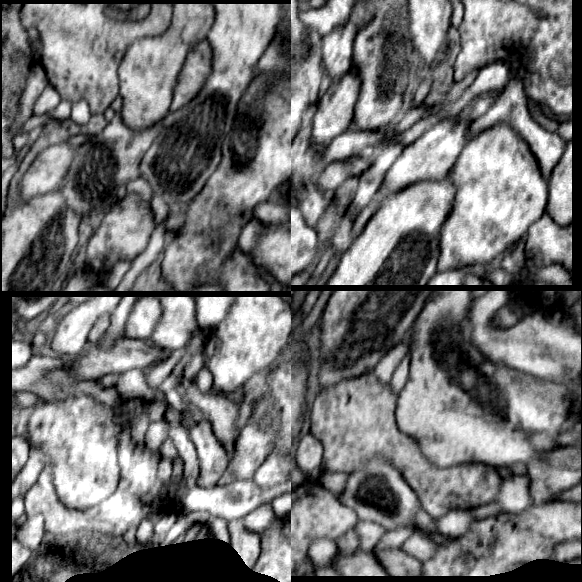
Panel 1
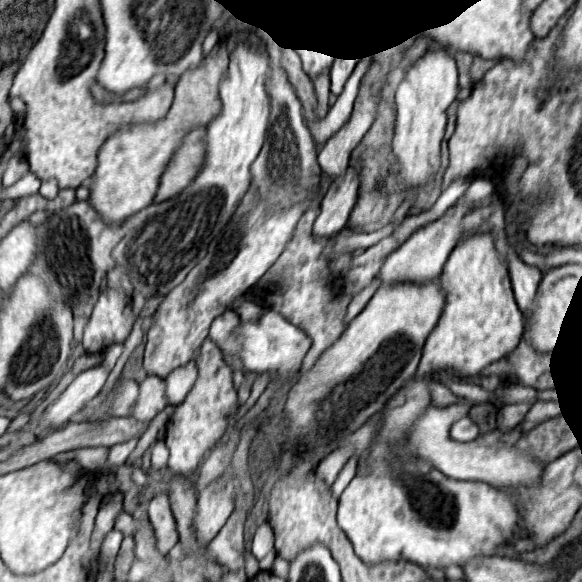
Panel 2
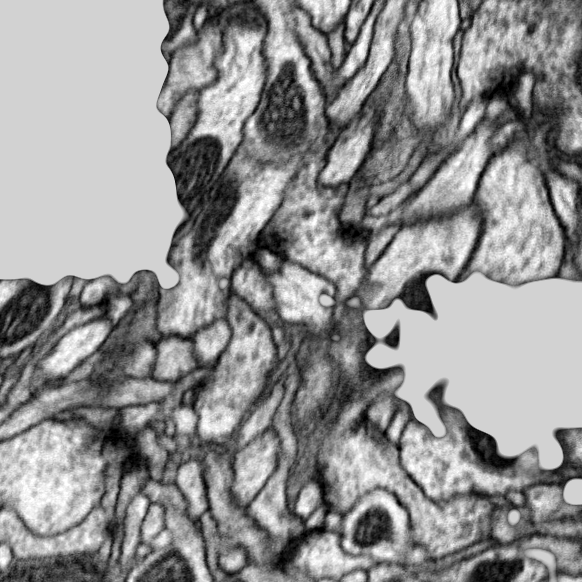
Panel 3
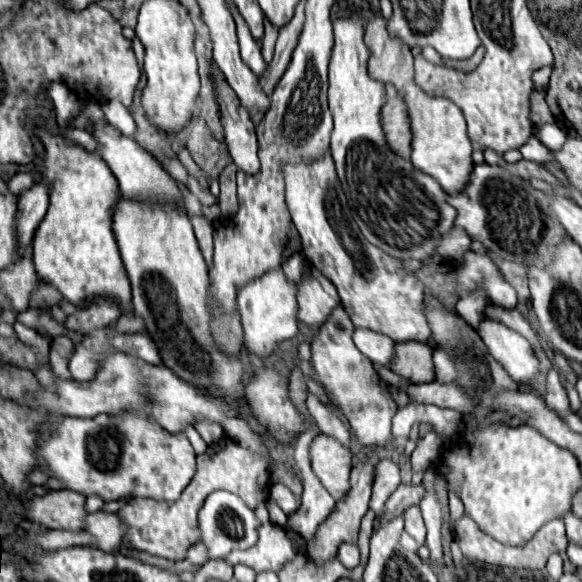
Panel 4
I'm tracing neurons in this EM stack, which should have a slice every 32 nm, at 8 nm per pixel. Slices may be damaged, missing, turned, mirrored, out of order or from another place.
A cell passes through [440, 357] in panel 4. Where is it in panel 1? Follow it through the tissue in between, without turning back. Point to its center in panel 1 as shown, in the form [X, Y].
[144, 312]

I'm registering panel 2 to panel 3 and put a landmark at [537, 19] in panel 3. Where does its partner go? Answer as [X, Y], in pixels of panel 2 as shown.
[547, 97]

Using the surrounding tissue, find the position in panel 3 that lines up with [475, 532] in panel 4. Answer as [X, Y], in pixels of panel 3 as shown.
[86, 524]

